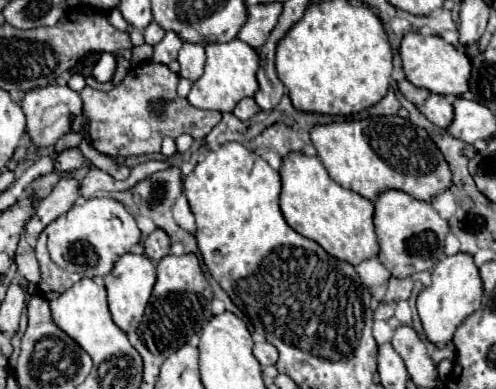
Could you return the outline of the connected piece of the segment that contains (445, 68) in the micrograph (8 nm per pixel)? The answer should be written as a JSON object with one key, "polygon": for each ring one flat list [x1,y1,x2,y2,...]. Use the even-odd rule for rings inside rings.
{"polygon":[[418,32,406,34,402,38,400,58,402,58,402,70,414,86,426,88,434,94,454,94,454,96,462,96,468,90,472,72,470,58,464,52,456,50,446,40,442,40,440,36,424,36]]}

